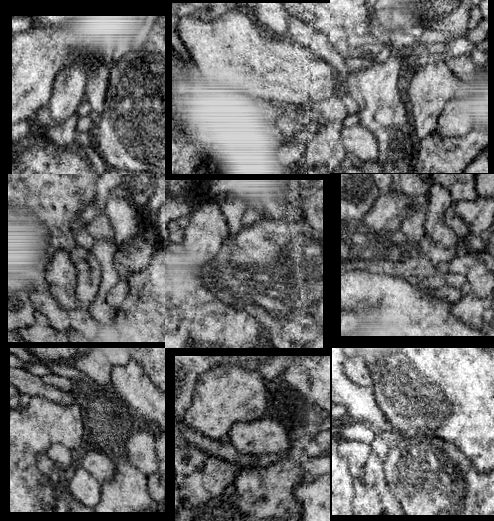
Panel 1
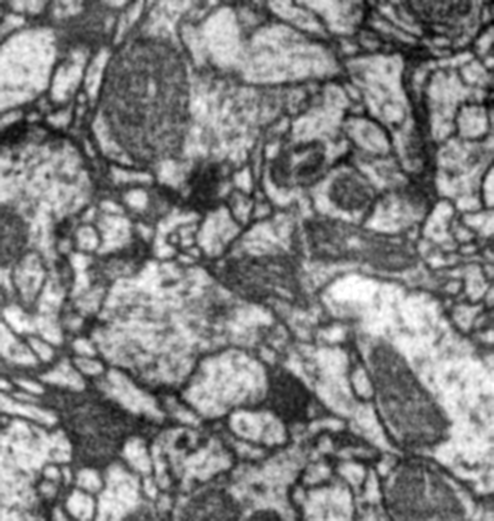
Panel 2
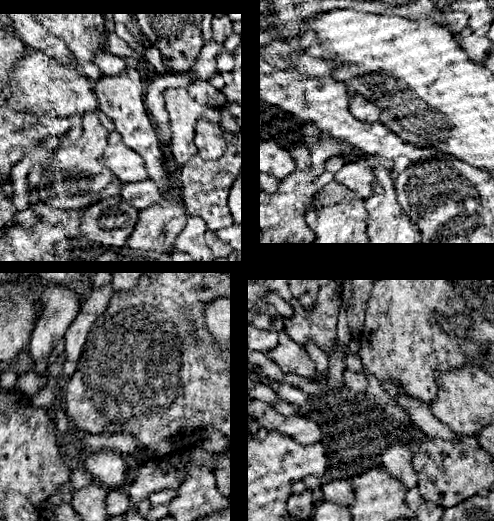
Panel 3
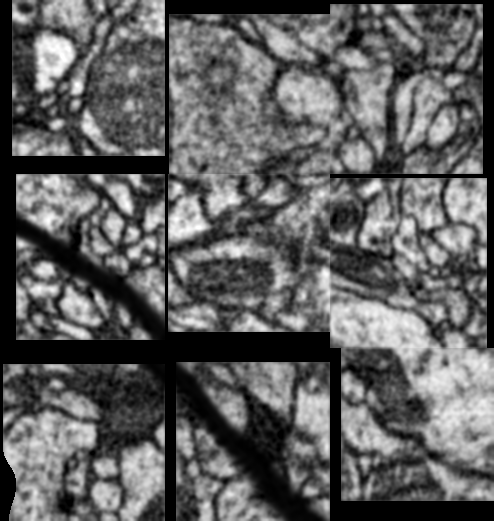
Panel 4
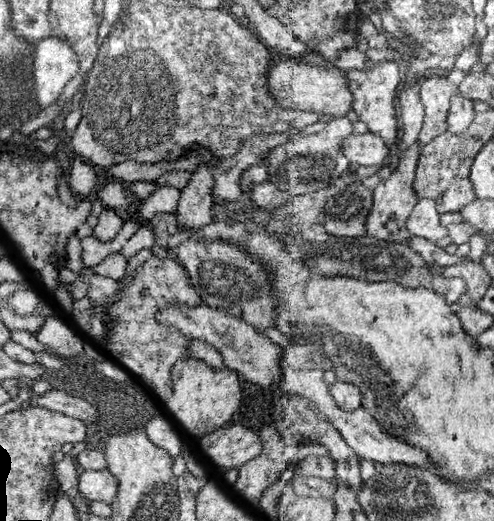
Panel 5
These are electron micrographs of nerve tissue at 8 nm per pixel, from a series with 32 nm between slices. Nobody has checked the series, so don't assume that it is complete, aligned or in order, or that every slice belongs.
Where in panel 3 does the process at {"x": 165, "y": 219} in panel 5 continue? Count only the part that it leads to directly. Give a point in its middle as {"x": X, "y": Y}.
{"x": 161, "y": 502}

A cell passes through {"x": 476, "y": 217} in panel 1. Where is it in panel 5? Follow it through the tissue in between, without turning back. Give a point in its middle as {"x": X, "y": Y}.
{"x": 488, "y": 216}

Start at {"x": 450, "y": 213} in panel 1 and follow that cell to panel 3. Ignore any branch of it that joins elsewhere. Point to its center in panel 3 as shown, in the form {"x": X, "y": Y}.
{"x": 220, "y": 250}

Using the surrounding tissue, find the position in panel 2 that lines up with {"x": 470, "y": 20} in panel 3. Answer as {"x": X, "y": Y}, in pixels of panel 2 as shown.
{"x": 467, "y": 288}

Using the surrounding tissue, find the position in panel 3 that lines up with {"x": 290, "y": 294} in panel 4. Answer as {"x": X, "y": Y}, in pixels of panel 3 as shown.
{"x": 291, "y": 37}

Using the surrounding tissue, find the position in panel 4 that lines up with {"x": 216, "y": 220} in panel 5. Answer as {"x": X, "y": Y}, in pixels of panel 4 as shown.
{"x": 210, "y": 229}

